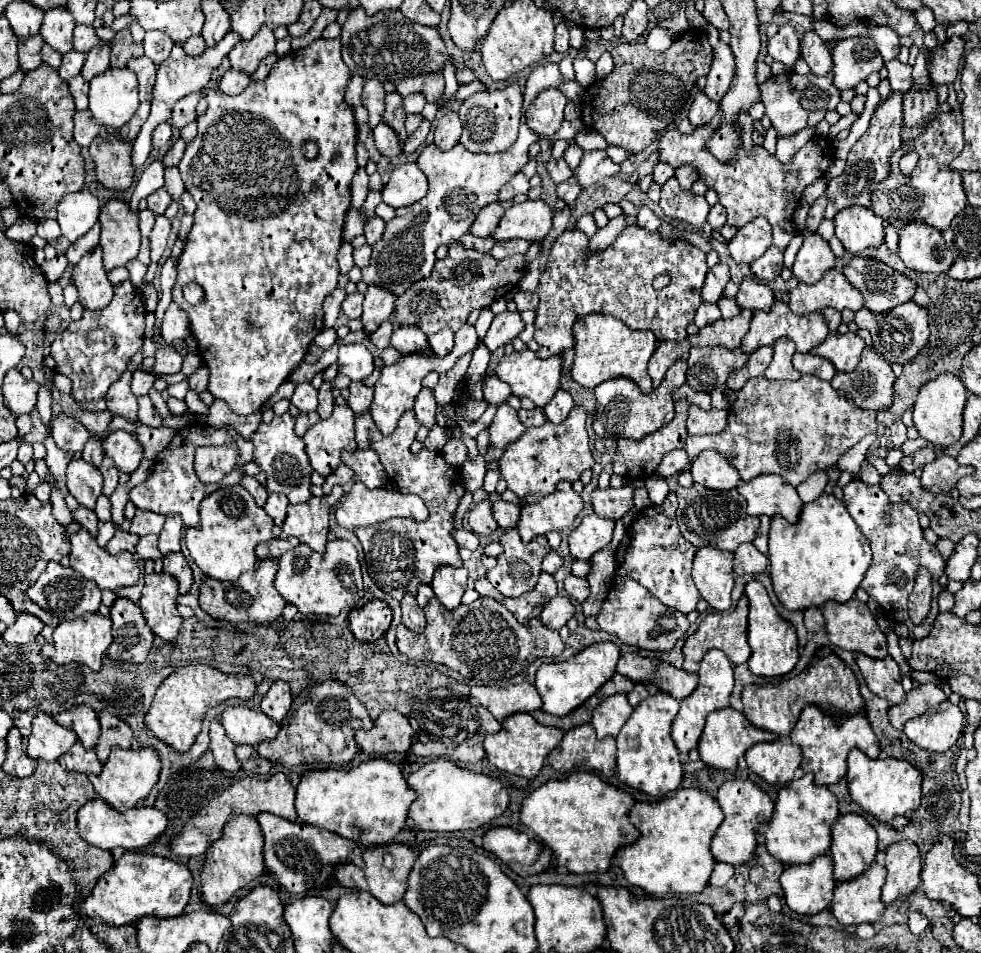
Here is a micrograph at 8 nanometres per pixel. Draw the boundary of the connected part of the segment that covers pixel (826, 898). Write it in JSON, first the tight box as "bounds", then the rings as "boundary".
{"bounds":[780,854,836,916],"boundary":[[[828,854],[818,856],[812,864],[804,864],[804,866],[788,866],[780,878],[782,888],[784,888],[784,900],[786,904],[804,916],[814,916],[826,908],[830,908],[832,904],[832,894],[836,888],[836,878],[832,874],[834,866],[832,866],[832,858]]]}

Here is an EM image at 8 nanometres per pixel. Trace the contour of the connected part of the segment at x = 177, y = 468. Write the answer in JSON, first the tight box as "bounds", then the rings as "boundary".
{"bounds":[128,424,252,528],"boundary":[[[192,424],[186,430],[180,430],[170,446],[166,450],[162,450],[156,460],[154,460],[154,472],[150,472],[150,476],[146,478],[146,482],[138,484],[136,488],[132,488],[128,492],[130,502],[138,508],[138,510],[150,510],[150,512],[158,512],[158,514],[178,514],[184,520],[186,528],[198,528],[200,526],[200,516],[198,516],[198,506],[200,502],[212,492],[216,490],[216,484],[202,484],[194,472],[194,452],[198,446],[230,446],[236,444],[238,448],[238,470],[232,470],[220,484],[222,486],[232,486],[238,484],[242,480],[242,470],[240,466],[252,460],[252,442],[236,436],[236,432],[232,432],[232,428],[212,428],[206,424]]]}

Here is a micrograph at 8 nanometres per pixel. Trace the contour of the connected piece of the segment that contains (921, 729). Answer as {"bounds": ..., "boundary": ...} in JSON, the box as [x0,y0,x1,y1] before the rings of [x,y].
{"bounds":[904,700,964,752],"boundary":[[[944,700],[934,710],[910,720],[904,726],[906,736],[920,748],[944,752],[958,742],[964,728],[964,714],[950,700]]]}

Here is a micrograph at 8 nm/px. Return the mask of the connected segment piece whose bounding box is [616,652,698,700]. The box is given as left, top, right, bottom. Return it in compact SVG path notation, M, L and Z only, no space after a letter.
M628 652L620 656L616 672L628 676L628 680L632 682L656 684L662 692L672 694L676 700L690 696L690 692L698 686L696 674L688 674L656 658L642 658L636 652Z

